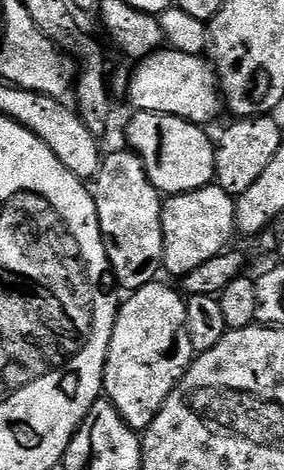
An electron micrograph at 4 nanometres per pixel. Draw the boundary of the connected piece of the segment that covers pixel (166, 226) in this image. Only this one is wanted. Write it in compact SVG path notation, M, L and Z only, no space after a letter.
M209 185L181 195L169 195L163 200L162 237L164 238L165 272L182 277L198 265L210 261L229 246L236 231L236 200L226 189Z

